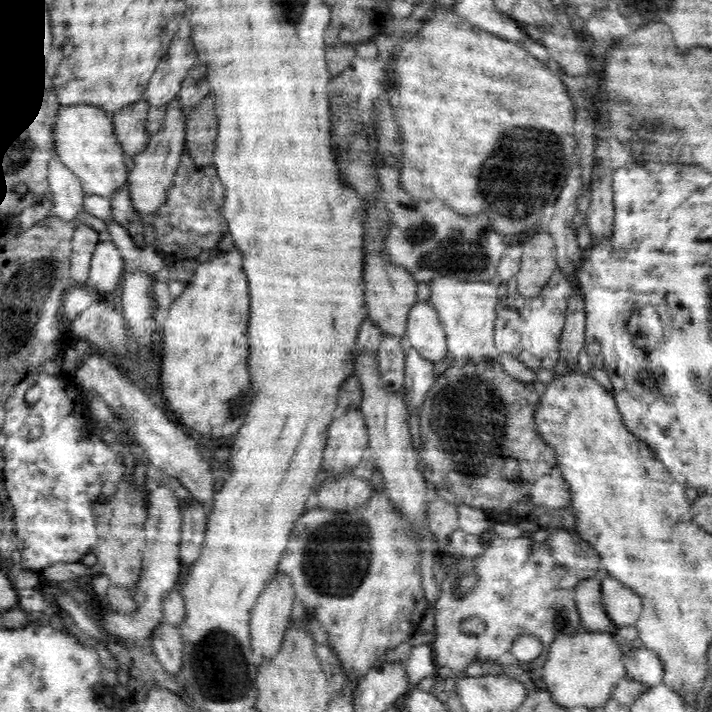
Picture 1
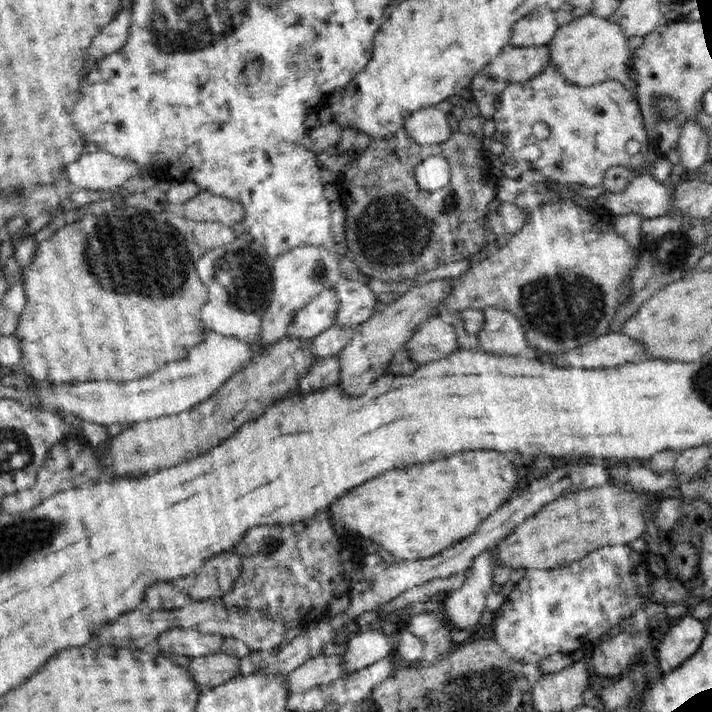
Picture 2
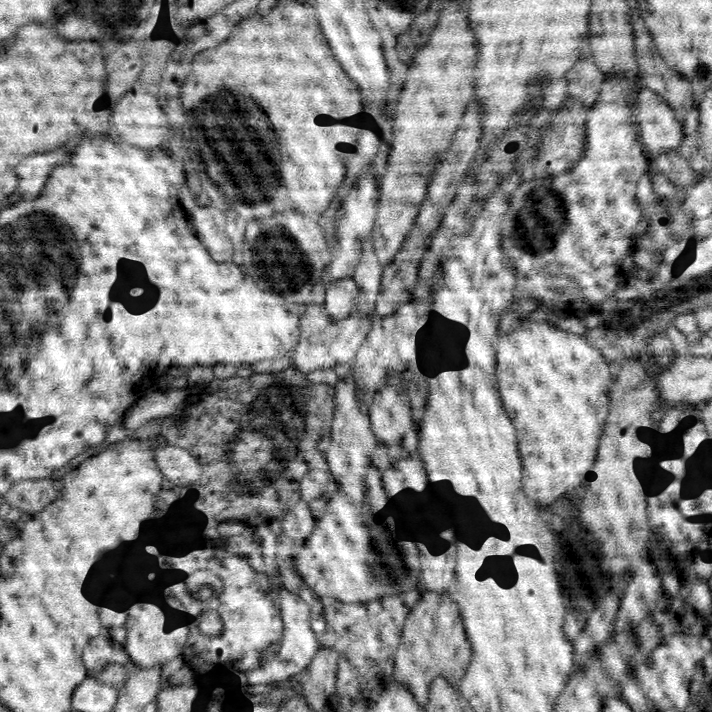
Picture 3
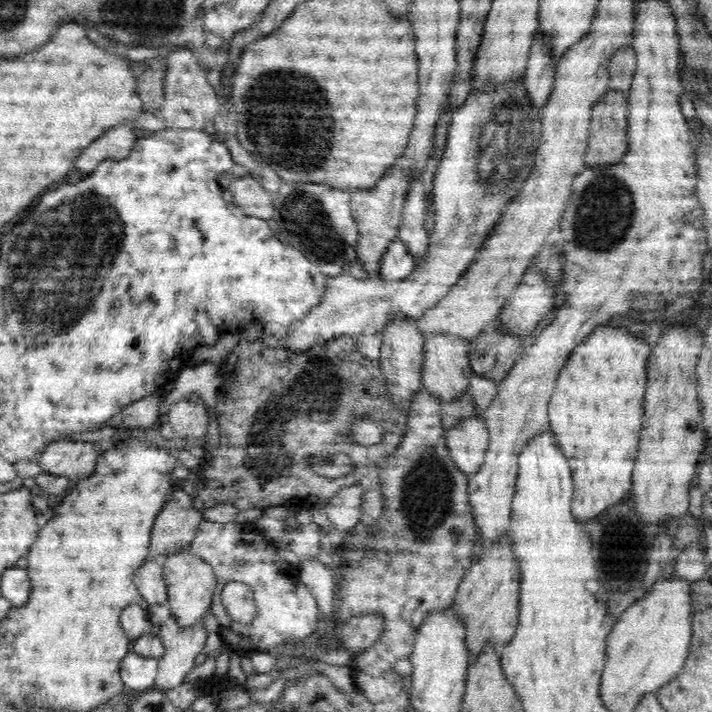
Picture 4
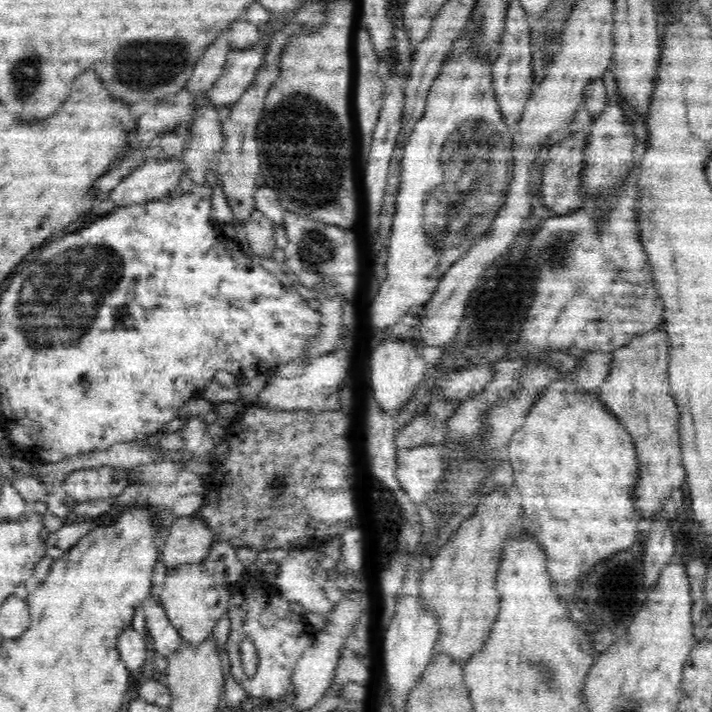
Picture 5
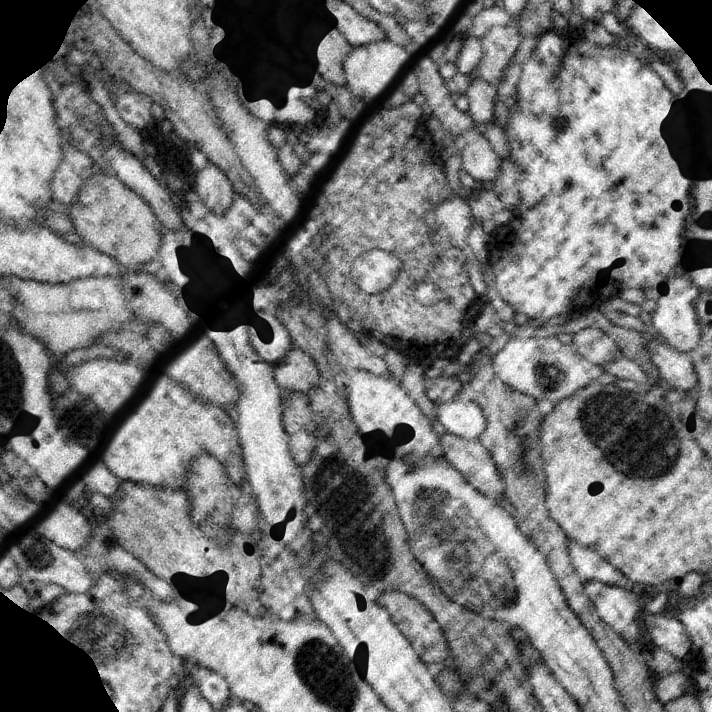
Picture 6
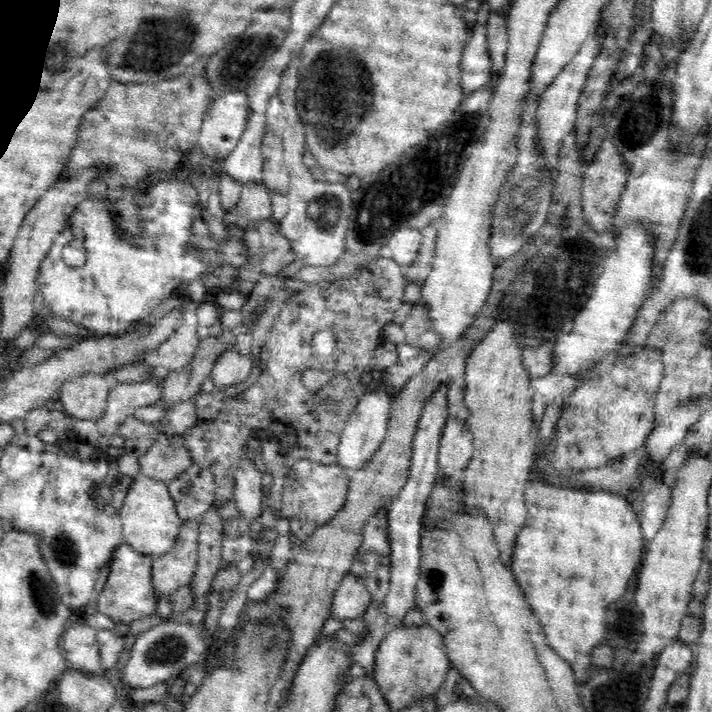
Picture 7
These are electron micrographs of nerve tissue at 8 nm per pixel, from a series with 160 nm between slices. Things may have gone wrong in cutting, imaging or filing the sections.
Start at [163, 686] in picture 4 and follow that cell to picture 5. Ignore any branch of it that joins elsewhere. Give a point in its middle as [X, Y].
[195, 677]

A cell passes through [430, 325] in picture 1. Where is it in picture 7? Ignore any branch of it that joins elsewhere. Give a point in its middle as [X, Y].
[403, 247]

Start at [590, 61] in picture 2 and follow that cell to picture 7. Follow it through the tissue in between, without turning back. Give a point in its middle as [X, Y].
[150, 521]

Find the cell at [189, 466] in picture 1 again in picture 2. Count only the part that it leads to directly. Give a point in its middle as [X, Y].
[464, 606]

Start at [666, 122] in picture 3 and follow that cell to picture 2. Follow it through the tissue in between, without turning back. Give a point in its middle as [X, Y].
[192, 644]

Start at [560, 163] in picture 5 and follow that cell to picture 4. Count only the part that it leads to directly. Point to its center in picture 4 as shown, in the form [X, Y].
[607, 143]

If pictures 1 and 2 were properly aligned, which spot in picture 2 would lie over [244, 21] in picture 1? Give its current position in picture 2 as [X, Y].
[114, 564]

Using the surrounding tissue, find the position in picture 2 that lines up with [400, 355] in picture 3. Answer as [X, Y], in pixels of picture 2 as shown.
[355, 374]

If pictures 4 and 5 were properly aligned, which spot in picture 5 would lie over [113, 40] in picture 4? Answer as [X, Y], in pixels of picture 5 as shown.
[134, 81]

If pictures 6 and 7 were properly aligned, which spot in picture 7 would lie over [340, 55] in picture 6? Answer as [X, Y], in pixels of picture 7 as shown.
[159, 582]

